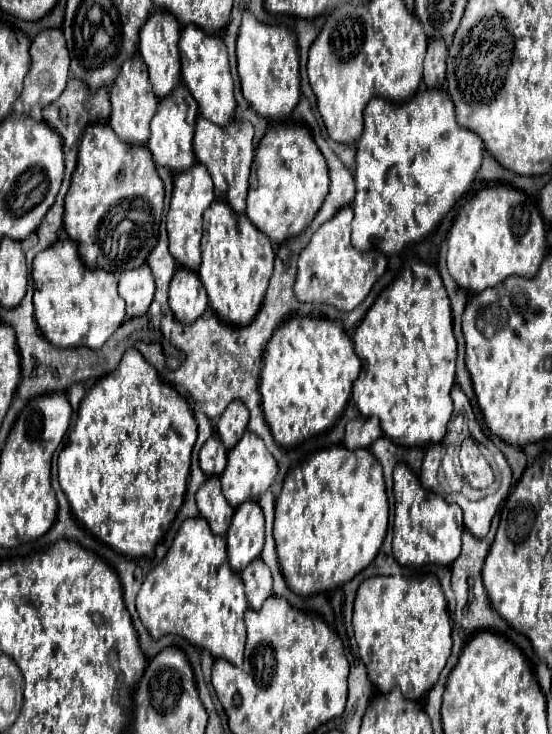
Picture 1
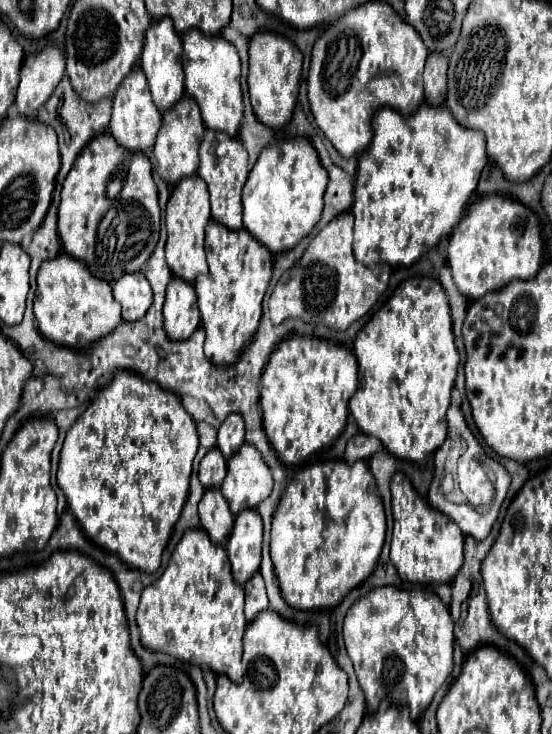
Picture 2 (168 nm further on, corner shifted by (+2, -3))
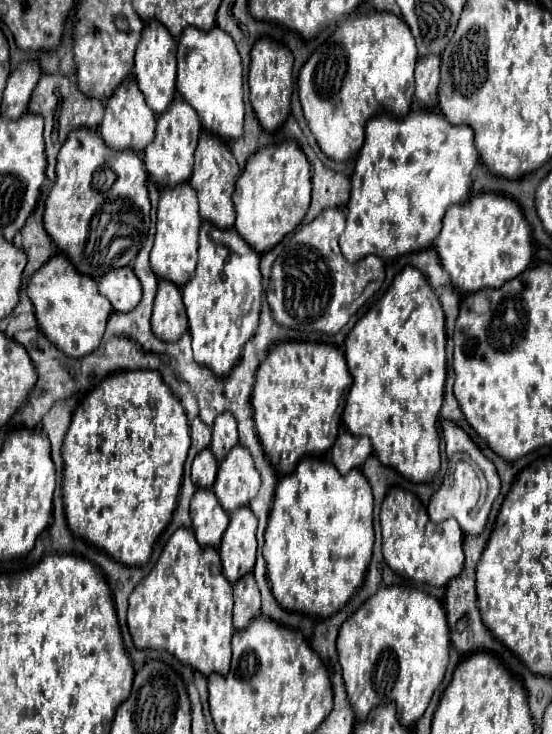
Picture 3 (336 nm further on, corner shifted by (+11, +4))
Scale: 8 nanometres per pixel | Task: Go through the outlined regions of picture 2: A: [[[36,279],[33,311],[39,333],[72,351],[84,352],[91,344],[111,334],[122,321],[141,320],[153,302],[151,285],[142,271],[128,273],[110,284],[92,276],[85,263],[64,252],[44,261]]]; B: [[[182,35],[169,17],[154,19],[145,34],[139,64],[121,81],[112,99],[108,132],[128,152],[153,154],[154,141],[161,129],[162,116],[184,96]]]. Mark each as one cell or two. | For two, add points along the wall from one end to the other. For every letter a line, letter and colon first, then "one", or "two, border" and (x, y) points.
A: two, border (111, 284), (112, 296), (121, 307), (122, 320)
B: two, border (139, 64), (146, 78), (152, 102), (162, 113)

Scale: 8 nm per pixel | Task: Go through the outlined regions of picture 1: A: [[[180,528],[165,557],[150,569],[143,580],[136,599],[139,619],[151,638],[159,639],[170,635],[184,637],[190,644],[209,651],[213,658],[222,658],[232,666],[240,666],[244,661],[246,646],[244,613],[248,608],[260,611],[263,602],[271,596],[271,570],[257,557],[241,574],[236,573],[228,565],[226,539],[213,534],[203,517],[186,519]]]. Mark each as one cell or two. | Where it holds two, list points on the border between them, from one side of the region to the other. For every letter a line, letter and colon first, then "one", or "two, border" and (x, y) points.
A: two, border (240, 574), (243, 591), (248, 607)

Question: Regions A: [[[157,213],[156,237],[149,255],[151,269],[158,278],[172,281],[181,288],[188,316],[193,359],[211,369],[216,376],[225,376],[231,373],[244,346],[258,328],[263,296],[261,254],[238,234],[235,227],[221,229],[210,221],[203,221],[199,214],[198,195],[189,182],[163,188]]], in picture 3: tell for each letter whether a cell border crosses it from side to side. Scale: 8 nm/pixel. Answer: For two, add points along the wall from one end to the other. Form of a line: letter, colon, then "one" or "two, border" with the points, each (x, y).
A: two, border (203, 221), (198, 228), (198, 246), (196, 250), (198, 258), (196, 266), (181, 287)

